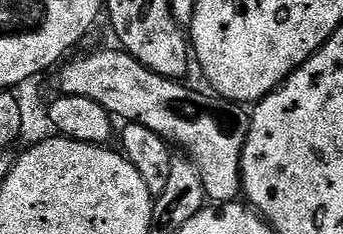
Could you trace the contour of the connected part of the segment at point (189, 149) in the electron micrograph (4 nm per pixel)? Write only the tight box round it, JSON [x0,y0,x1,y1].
[56,47,251,203]

